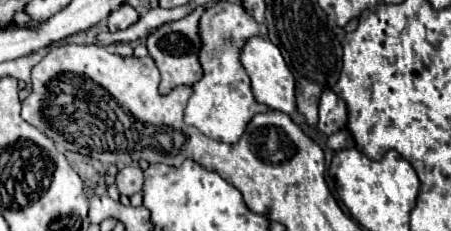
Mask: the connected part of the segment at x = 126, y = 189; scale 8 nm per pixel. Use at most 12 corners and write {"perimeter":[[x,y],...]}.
{"perimeter":[[123,165],[117,173],[121,195],[135,195],[143,187],[143,171]]}

